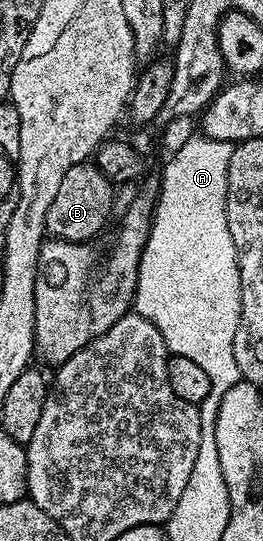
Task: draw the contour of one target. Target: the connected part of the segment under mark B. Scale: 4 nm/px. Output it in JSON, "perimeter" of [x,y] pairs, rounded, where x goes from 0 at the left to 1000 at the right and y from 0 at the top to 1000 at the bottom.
{"perimeter":[[[354,301],[274,307],[228,335],[228,351],[183,381],[175,427],[194,438],[262,444],[274,451],[354,445],[354,436],[403,414],[418,390],[433,384],[437,342]]]}

